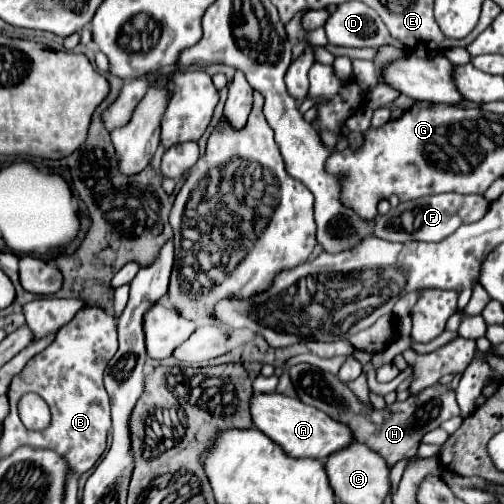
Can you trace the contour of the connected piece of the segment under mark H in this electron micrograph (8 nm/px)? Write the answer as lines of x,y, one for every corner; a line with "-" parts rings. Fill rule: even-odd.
309,363
289,367
289,375
291,375
291,383
297,391
297,397
303,403
325,411
327,415
331,415
333,419
339,419
341,423
347,423
355,431
355,439
359,443
365,443
367,447
371,447
373,451
383,455
387,459
387,463
391,463
391,465
395,465
399,459
417,457
417,447
419,447
421,437
427,431
437,429
443,421
459,415
455,391
441,383
435,383
435,385
423,389
419,395
411,395
401,405
393,403
393,405
389,405
387,411
377,411
375,407
361,405
359,399
351,393
351,389
343,381
339,381
339,377
325,373

